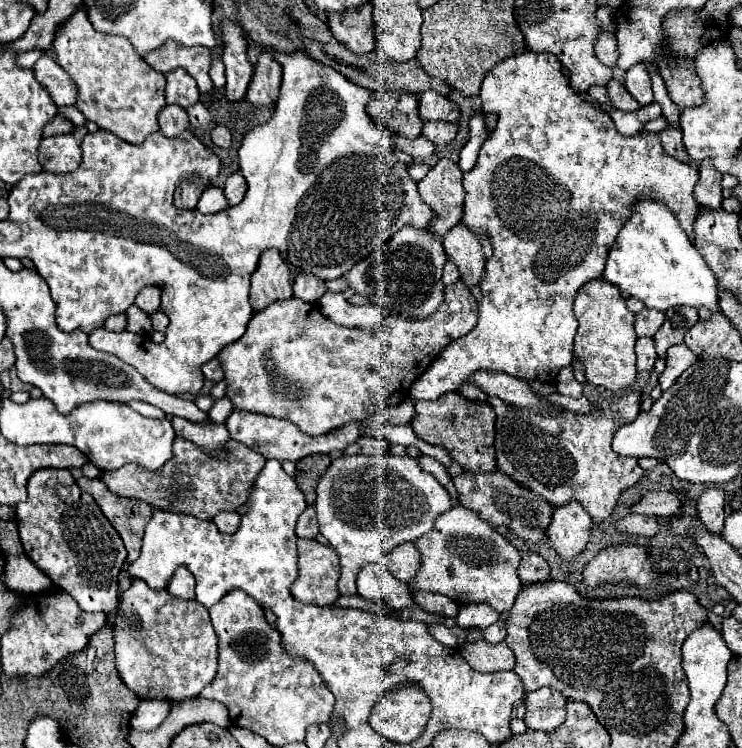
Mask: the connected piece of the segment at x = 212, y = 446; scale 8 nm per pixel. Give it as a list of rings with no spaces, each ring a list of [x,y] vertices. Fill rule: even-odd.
[[[172,418],[172,426],[176,436],[194,442],[204,454],[214,456],[218,460],[226,457],[226,442],[230,440],[230,434],[224,424],[194,424],[186,422],[184,418]]]

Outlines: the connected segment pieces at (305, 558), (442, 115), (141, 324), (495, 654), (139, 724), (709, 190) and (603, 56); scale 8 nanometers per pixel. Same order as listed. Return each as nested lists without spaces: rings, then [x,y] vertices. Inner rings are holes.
[[[298,538],[298,578],[290,588],[292,596],[304,604],[334,604],[334,600],[338,598],[336,588],[338,578],[340,578],[338,554],[330,546],[318,544],[316,540]]]
[[[422,92],[418,96],[418,112],[422,120],[458,122],[460,118],[460,110],[456,108],[456,104],[438,92]]]
[[[130,306],[130,308],[126,310],[126,316],[128,316],[128,326],[126,326],[126,330],[136,332],[136,334],[144,334],[144,336],[150,336],[150,334],[154,332],[148,314],[142,312],[142,310],[138,310],[136,306]]]
[[[482,640],[468,642],[462,646],[462,656],[466,662],[478,672],[498,672],[498,670],[512,670],[514,668],[514,652],[500,644],[486,644]]]
[[[140,700],[130,720],[132,728],[138,732],[150,732],[158,728],[170,714],[170,706],[172,706],[170,700]]]
[[[700,162],[700,180],[694,188],[696,202],[706,208],[720,208],[722,204],[722,174],[710,166],[710,162]]]
[[[600,32],[598,36],[598,42],[594,44],[594,50],[596,50],[596,56],[598,60],[608,66],[608,68],[614,68],[616,66],[616,60],[618,60],[618,48],[616,48],[616,38],[608,32]]]

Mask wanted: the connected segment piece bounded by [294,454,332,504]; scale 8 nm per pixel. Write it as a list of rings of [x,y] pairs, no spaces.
[[[314,454],[314,456],[306,456],[300,462],[296,462],[298,472],[296,472],[296,484],[298,488],[304,492],[306,502],[314,504],[316,502],[316,484],[322,476],[322,472],[326,472],[326,468],[330,466],[330,456],[324,454]]]

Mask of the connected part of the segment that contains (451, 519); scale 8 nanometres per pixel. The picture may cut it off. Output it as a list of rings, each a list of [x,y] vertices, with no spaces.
[[[454,506],[440,514],[434,522],[434,530],[416,540],[416,548],[420,550],[422,560],[416,576],[408,582],[410,594],[414,594],[414,590],[438,592],[452,598],[458,606],[488,604],[492,610],[502,614],[512,608],[516,594],[522,590],[516,572],[520,550],[488,522],[480,520],[476,512],[462,506]]]

